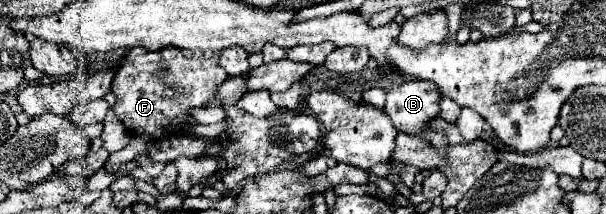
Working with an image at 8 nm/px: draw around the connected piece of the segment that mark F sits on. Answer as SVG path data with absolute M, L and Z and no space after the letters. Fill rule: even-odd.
M132 48L130 54L124 58L122 66L118 68L114 80L112 80L112 92L116 94L116 104L114 104L114 114L118 120L126 126L126 130L132 136L148 134L152 136L154 142L182 134L184 124L194 124L194 118L190 118L192 108L204 108L218 92L218 86L228 78L226 70L216 64L216 58L186 58L178 48L164 48L158 52L148 52L146 48Z

